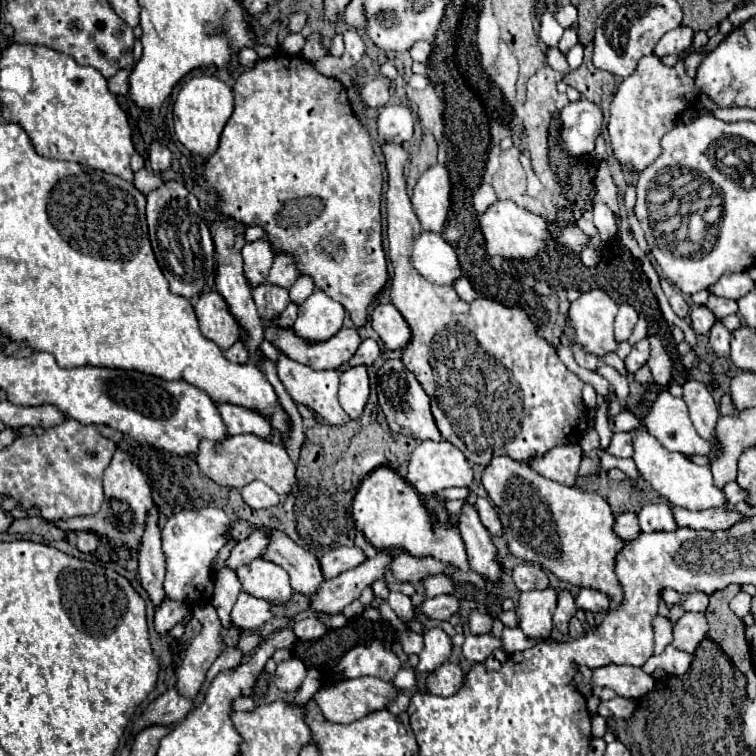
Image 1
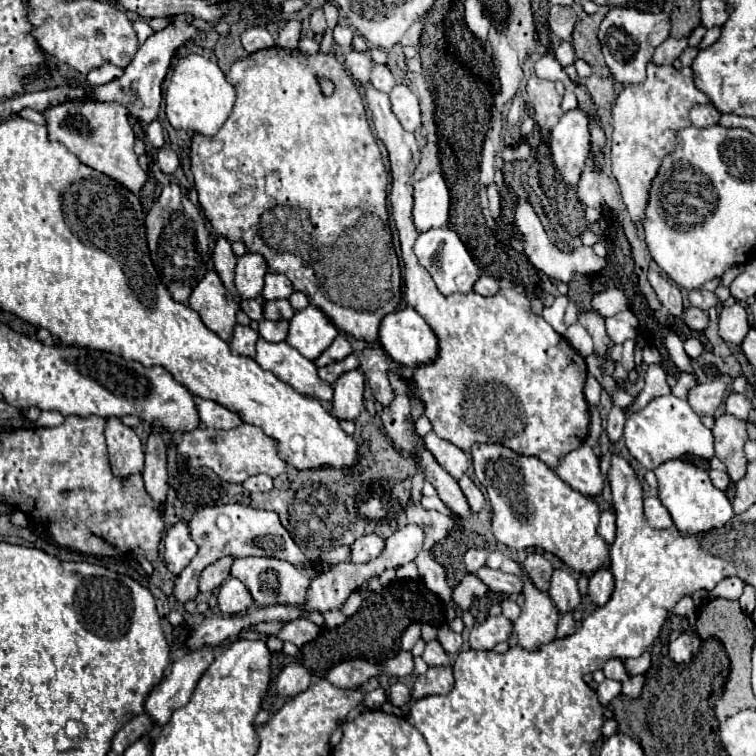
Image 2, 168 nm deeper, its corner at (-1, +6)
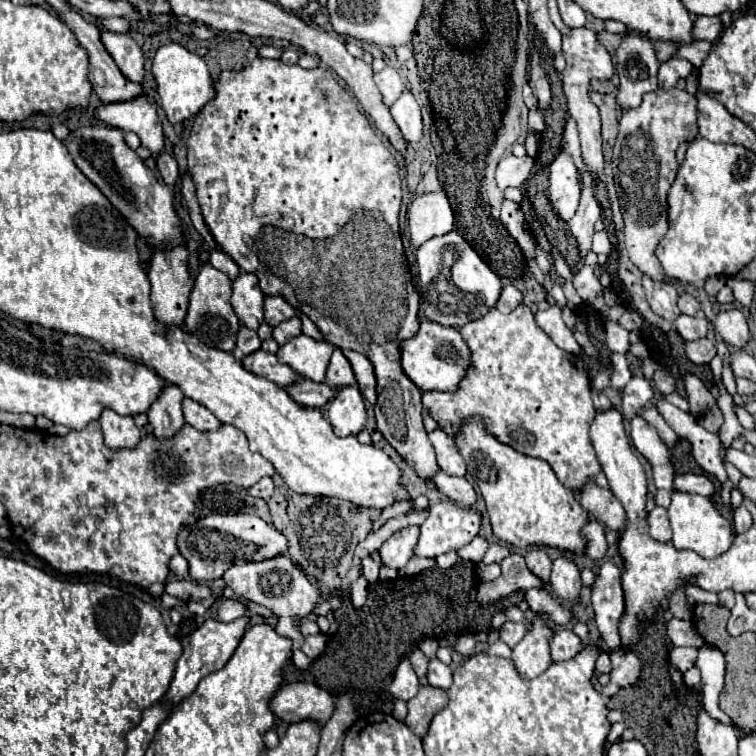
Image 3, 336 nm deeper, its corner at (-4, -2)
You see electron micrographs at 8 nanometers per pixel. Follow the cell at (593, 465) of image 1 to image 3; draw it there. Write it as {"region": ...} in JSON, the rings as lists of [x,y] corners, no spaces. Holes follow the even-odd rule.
{"region":[[[632,377],[622,393],[622,415],[624,419],[632,419],[636,411],[646,407],[646,403],[654,397],[654,389],[644,377]]]}

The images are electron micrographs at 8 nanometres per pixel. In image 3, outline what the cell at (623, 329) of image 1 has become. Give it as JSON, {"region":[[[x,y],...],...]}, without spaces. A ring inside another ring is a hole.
{"region":[[[606,323],[606,345],[612,353],[628,353],[630,349],[630,331],[620,323]]]}

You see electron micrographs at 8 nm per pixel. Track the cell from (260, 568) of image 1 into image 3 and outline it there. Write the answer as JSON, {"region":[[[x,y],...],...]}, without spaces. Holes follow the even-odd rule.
{"region":[[[286,555],[258,561],[258,563],[234,565],[224,573],[224,581],[234,593],[272,609],[280,617],[276,625],[276,631],[280,633],[280,637],[288,637],[292,641],[292,651],[302,647],[304,637],[298,631],[298,621],[310,615],[310,611],[318,605],[320,595],[318,595],[318,589],[306,579],[306,575]]]}

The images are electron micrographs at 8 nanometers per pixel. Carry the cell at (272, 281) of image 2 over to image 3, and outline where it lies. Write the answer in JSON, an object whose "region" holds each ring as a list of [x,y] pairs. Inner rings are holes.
{"region":[[[272,295],[264,299],[264,321],[268,325],[278,325],[284,319],[294,317],[298,311],[292,309],[292,305],[288,305],[288,301],[284,301],[284,297],[280,295]]]}

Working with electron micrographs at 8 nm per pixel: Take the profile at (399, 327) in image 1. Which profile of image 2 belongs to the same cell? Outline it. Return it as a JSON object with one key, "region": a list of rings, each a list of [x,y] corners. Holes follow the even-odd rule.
{"region":[[[405,305],[403,309],[399,309],[397,313],[391,313],[387,315],[383,321],[381,321],[381,327],[379,327],[379,341],[381,341],[381,347],[387,351],[387,355],[401,367],[407,367],[407,369],[417,369],[421,365],[429,365],[437,359],[439,355],[439,341],[437,341],[437,335],[435,331],[425,323],[425,319],[409,305]]]}

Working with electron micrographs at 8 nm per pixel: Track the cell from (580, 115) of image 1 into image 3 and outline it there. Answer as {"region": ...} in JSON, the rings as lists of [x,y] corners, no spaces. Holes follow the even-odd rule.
{"region":[[[562,143],[558,157],[550,163],[548,197],[552,207],[558,211],[558,217],[564,221],[570,221],[578,207],[578,199],[580,199],[578,177],[580,177],[578,167],[574,165],[574,159],[566,149],[566,143]]]}

